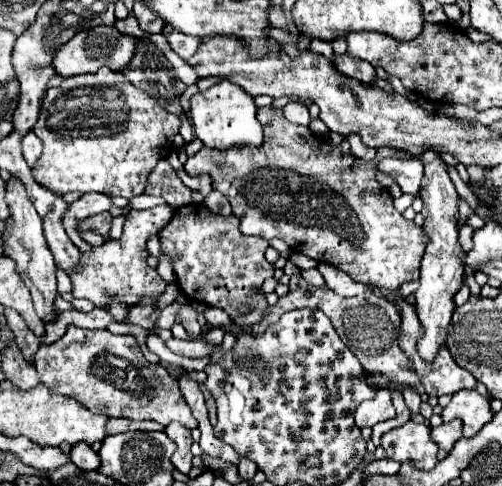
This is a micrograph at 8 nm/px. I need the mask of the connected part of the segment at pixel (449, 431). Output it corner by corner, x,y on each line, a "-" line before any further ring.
458,419
432,427
432,441
438,445
438,459
444,459
458,439
462,439
462,421

